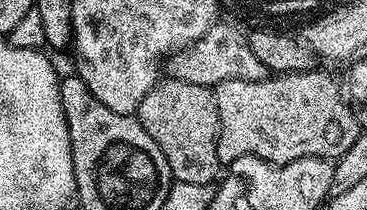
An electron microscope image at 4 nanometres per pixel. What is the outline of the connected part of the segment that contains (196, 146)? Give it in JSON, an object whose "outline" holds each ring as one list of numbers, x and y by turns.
{"outline":[[165,80,155,86,139,105,137,117,145,132,153,136,157,148,161,148,175,182,211,186,220,177,221,169,217,152,219,117,214,89,192,82,174,81]]}

